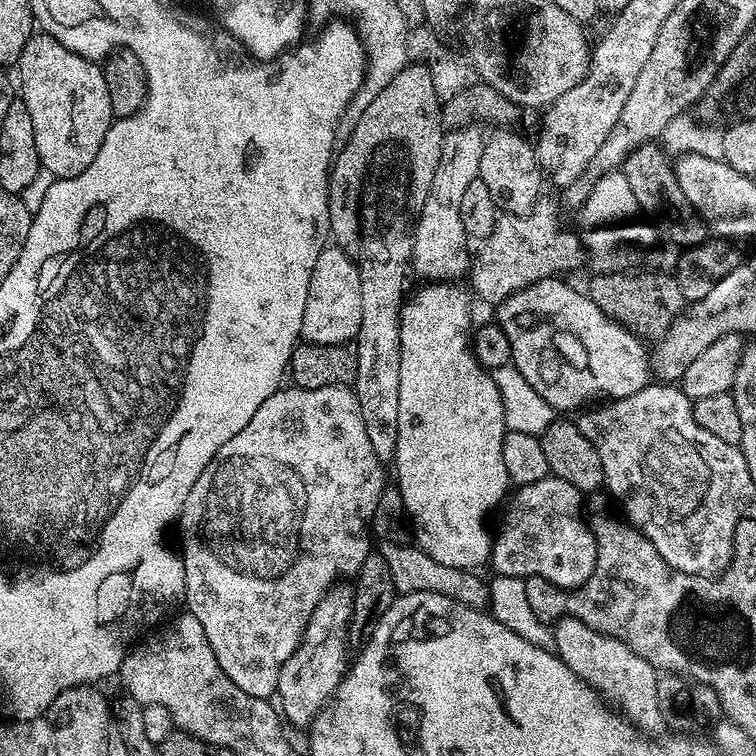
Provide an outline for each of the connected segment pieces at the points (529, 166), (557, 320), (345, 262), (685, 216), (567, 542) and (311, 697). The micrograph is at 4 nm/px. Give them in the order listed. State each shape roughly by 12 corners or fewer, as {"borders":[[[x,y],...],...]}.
{"borders":[[[488,132],[480,175],[497,209],[526,216],[542,199],[533,143]],[[560,278],[495,323],[554,410],[654,376],[645,341]],[[326,246],[302,318],[309,344],[355,341],[366,306],[357,261]],[[659,143],[643,144],[622,171],[637,209],[680,250],[710,229],[678,186]],[[550,474],[519,485],[492,543],[495,575],[552,576],[528,560],[592,556],[584,496]],[[329,588],[280,667],[283,719],[307,729],[349,663],[352,588]]]}

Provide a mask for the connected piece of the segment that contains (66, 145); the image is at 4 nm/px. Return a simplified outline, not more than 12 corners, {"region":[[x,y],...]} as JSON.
{"region":[[33,34],[18,92],[40,167],[82,174],[114,123],[104,69]]}

